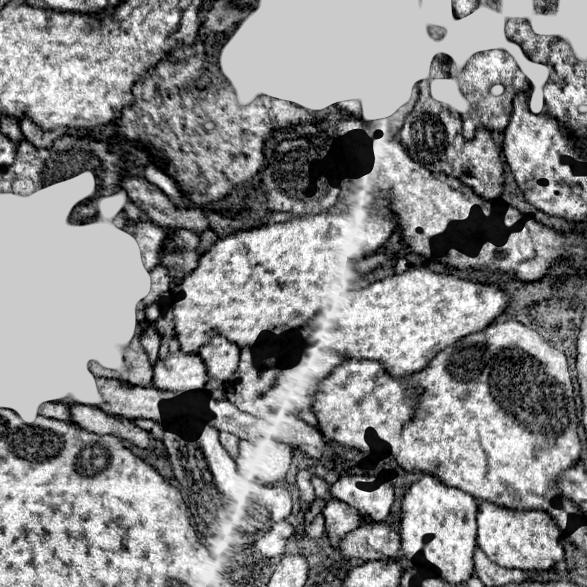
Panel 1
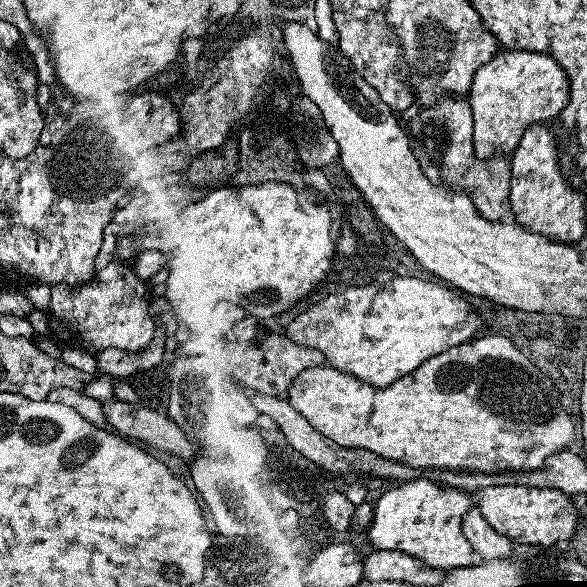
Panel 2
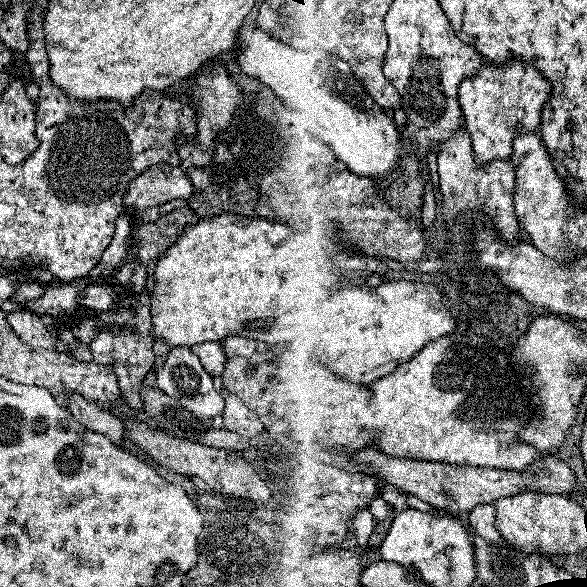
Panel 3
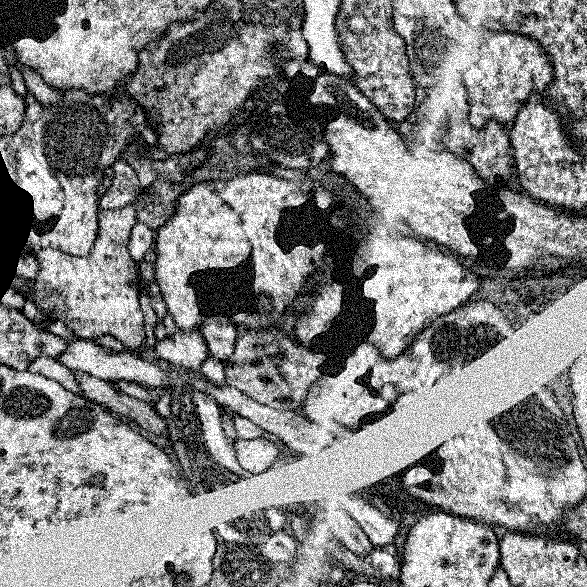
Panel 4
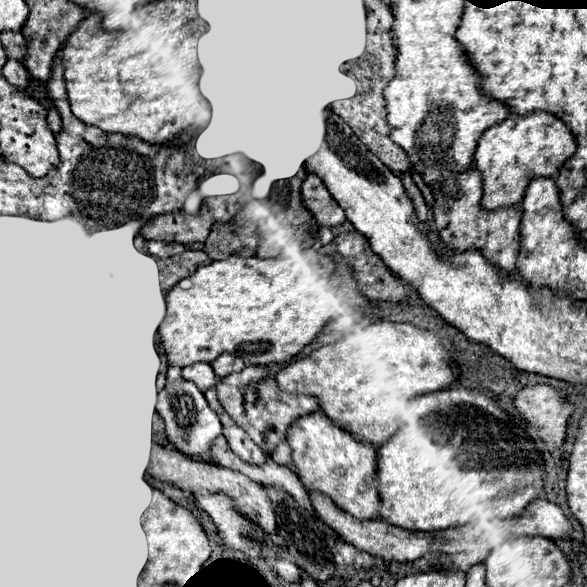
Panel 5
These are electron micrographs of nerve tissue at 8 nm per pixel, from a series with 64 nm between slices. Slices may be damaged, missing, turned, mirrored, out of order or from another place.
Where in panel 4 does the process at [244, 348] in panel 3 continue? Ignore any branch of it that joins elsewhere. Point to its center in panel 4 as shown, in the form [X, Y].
[220, 335]

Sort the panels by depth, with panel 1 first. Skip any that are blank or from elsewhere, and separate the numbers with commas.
1, 4, 2, 5, 3

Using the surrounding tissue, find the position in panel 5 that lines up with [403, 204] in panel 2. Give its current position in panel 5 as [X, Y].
[415, 255]

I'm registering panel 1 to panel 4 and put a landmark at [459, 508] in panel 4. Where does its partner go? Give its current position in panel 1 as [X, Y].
[445, 478]

